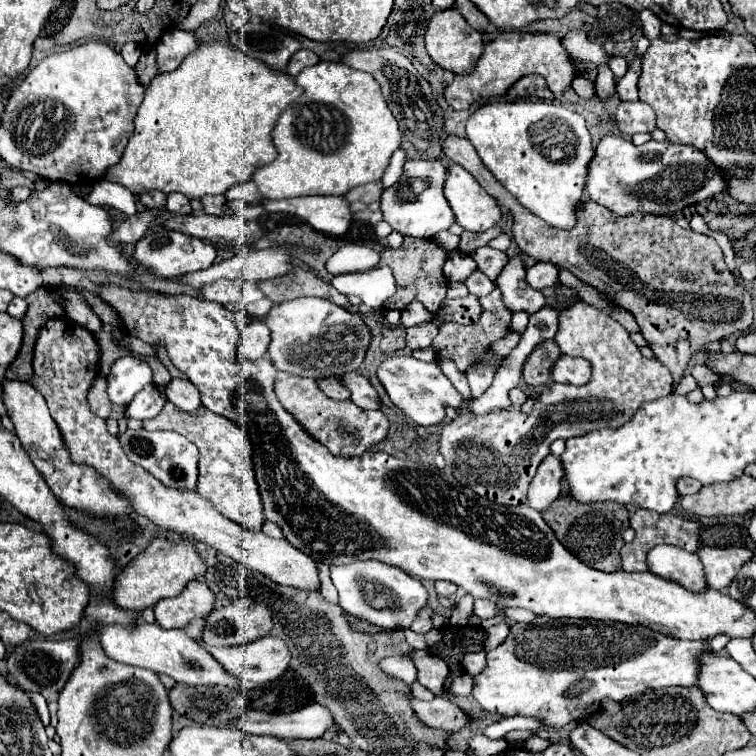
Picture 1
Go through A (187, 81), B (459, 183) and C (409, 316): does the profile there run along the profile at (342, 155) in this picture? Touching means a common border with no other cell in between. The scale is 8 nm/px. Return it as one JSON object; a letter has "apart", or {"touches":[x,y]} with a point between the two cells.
{"A":{"touches":[274,126]},"B":"apart","C":"apart"}

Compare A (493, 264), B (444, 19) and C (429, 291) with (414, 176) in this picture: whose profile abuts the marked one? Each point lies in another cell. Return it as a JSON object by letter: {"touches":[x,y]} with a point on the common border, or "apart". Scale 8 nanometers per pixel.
{"A":"apart","B":"apart","C":{"touches":[418,237]}}

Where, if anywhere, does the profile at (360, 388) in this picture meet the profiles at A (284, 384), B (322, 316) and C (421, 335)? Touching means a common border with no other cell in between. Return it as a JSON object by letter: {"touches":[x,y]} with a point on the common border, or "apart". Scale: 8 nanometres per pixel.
{"A":{"touches":[364,408]},"B":{"touches":[348,372]},"C":"apart"}

